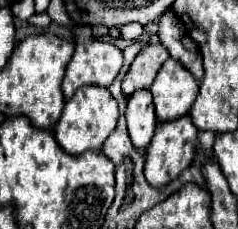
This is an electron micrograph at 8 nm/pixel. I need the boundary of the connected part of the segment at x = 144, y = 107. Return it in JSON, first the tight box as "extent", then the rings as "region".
{"extent":[126,89,158,149],"region":[[[140,89],[130,95],[128,107],[126,107],[126,123],[128,123],[128,131],[134,147],[146,149],[150,145],[150,139],[154,137],[154,129],[158,123],[152,109],[150,91]]]}

